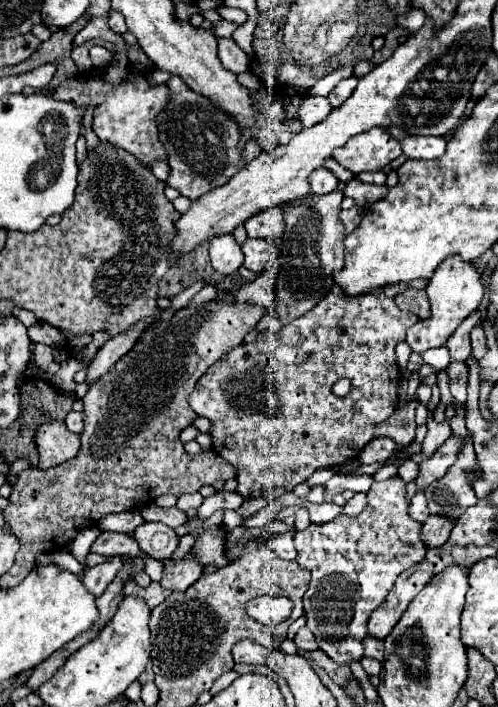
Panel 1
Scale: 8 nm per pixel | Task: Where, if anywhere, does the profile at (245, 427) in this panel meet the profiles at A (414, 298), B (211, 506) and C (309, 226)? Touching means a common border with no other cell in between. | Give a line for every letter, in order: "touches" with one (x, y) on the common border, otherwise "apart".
A: touches (401, 308)
B: touches (241, 495)
C: touches (311, 309)

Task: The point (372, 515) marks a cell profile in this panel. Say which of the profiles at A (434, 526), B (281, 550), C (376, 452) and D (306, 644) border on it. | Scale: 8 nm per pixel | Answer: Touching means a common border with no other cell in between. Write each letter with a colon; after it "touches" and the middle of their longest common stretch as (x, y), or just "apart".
A: touches (421, 536)
B: touches (294, 545)
C: apart
D: touches (314, 636)

